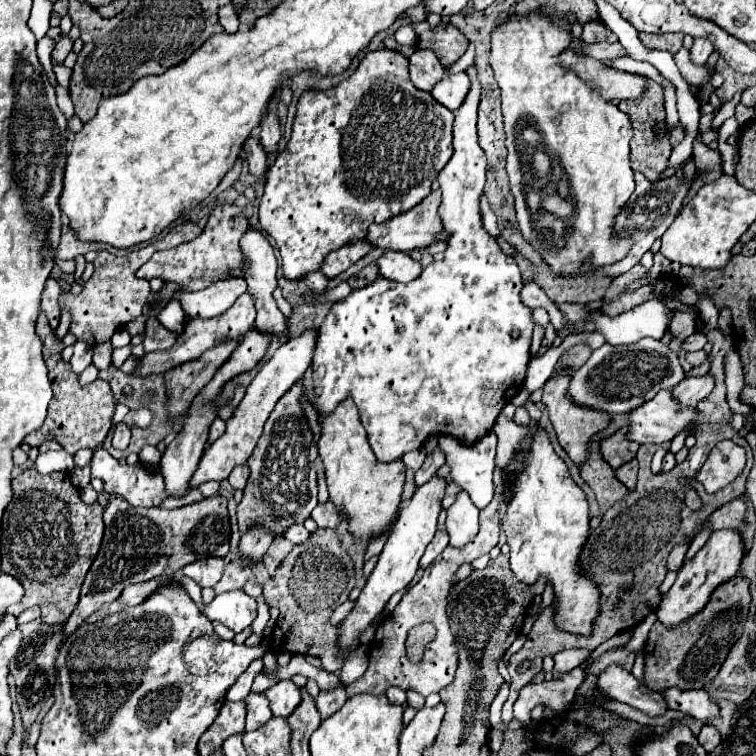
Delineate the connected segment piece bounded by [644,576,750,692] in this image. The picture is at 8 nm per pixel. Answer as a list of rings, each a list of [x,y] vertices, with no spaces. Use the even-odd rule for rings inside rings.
[[[736,576],[728,584],[716,588],[704,612],[688,620],[688,624],[680,624],[680,628],[668,630],[660,622],[654,622],[644,646],[646,688],[654,692],[664,692],[670,686],[676,686],[680,690],[706,688],[720,670],[720,664],[726,660],[726,654],[730,652],[732,644],[740,638],[744,620],[748,616],[748,606],[750,606],[748,580]]]

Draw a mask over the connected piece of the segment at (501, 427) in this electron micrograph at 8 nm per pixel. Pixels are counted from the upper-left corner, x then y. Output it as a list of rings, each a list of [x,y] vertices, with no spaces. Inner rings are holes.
[[[501,413],[493,427],[497,436],[496,466],[504,472],[504,464],[512,460],[512,448],[524,438],[524,432],[528,432],[530,426],[518,426],[513,420]]]

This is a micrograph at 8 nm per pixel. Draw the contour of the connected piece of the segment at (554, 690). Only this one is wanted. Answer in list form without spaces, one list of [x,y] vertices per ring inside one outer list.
[[[574,668],[562,674],[562,680],[544,680],[540,684],[528,684],[520,690],[520,696],[514,706],[514,716],[522,724],[530,724],[530,710],[538,704],[552,708],[556,714],[562,714],[572,704],[578,686],[584,680],[582,668]]]

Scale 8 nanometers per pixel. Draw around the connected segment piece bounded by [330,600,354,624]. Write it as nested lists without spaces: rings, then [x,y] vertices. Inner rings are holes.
[[[344,602],[344,604],[341,604],[334,612],[332,613],[332,616],[330,617],[330,621],[332,624],[341,622],[354,608],[354,602]]]

